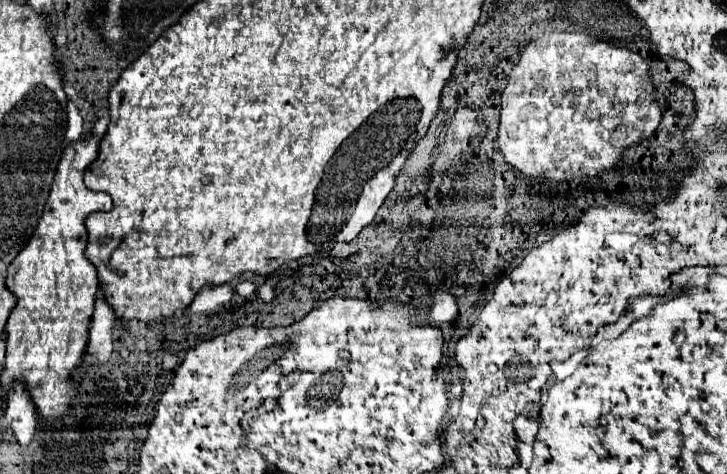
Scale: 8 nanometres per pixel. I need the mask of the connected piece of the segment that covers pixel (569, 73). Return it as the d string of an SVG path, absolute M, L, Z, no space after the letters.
M545 32L541 38L529 42L521 60L509 74L509 84L503 90L497 143L505 160L527 176L543 176L557 182L597 176L613 168L625 148L657 130L661 110L653 90L647 64L639 54L595 40L587 34Z

